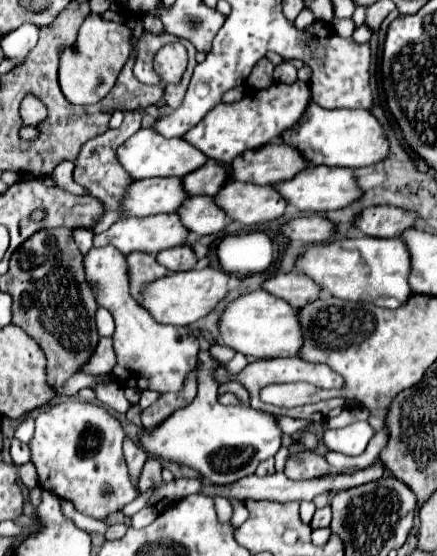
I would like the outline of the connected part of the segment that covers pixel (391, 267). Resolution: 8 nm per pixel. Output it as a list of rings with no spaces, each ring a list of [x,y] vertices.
[[[357,237],[357,239],[337,239],[327,245],[311,245],[303,257],[297,259],[297,267],[315,279],[325,291],[339,299],[349,301],[367,301],[385,309],[399,309],[407,303],[407,297],[413,297],[409,275],[411,275],[411,255],[403,239],[375,239],[375,237]]]

